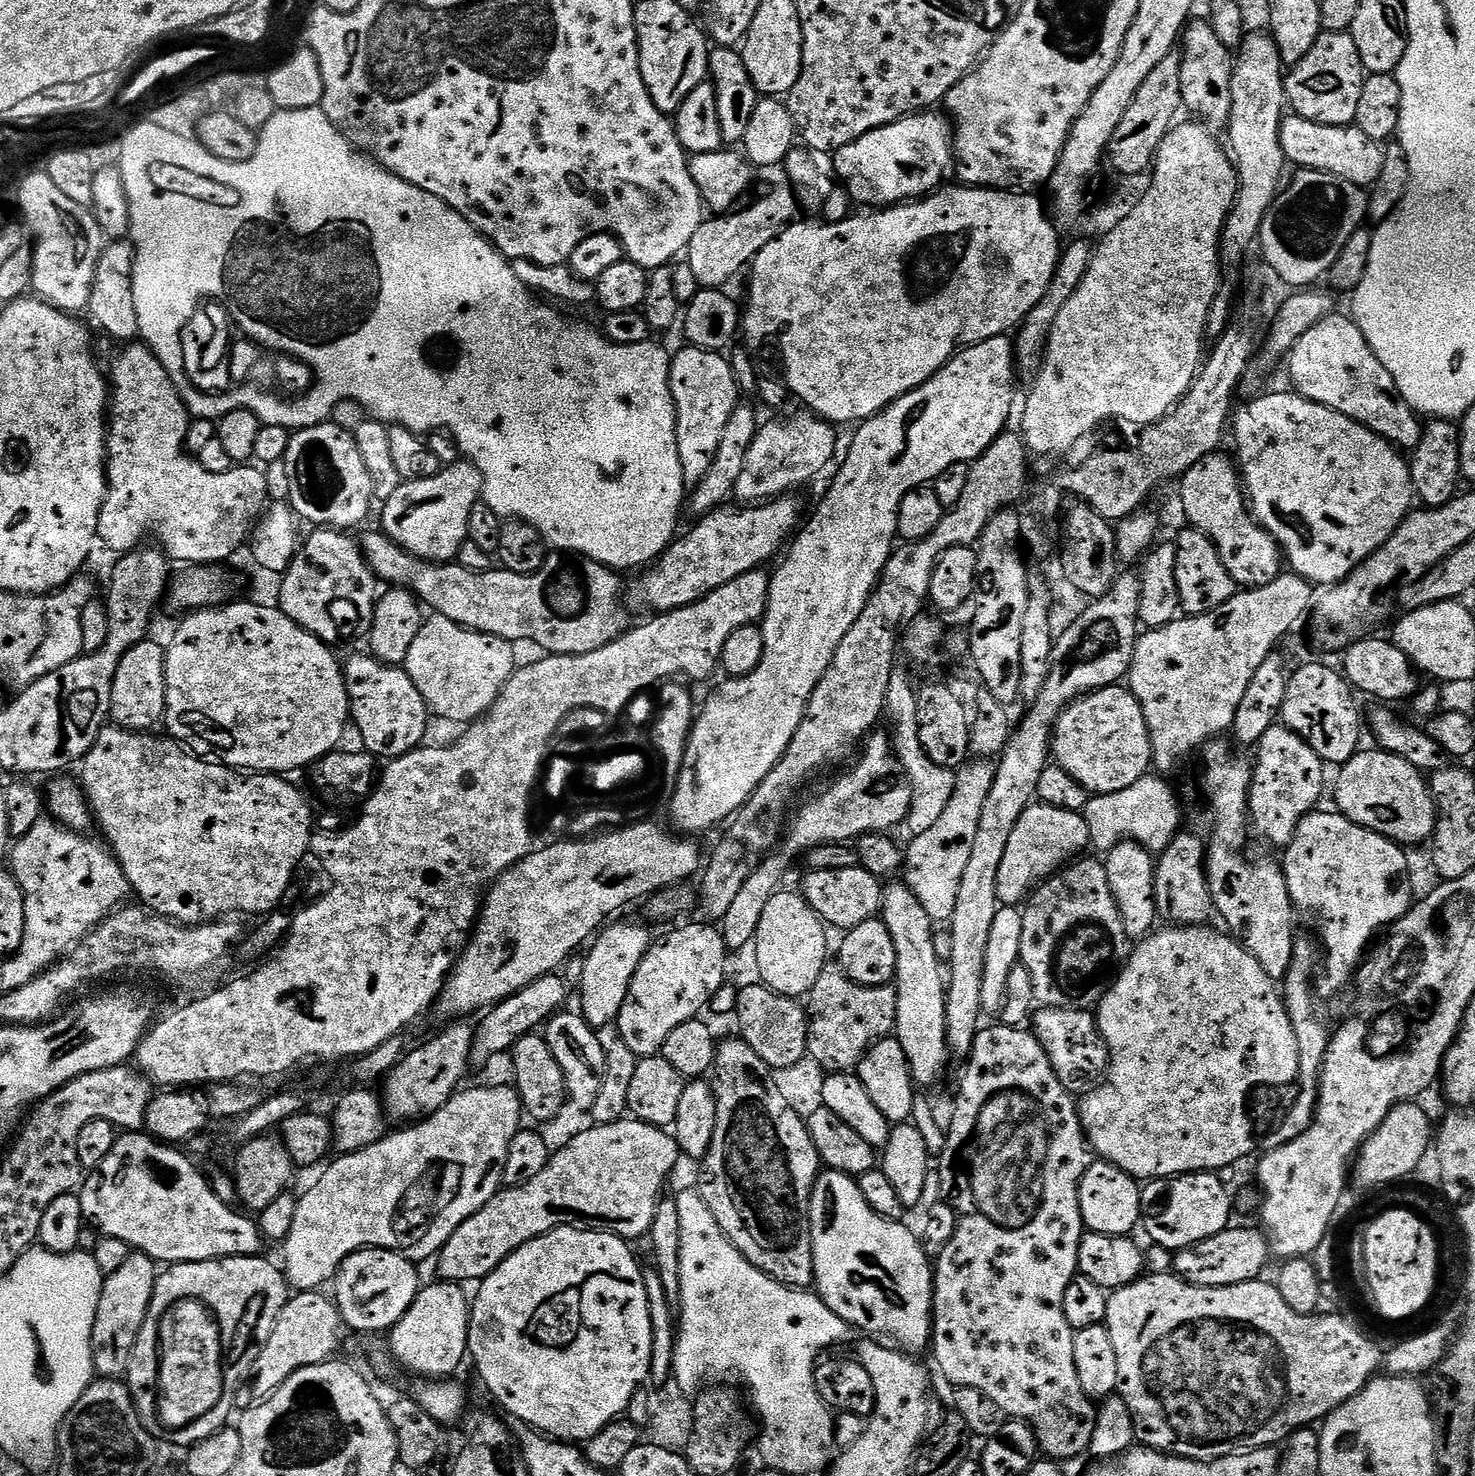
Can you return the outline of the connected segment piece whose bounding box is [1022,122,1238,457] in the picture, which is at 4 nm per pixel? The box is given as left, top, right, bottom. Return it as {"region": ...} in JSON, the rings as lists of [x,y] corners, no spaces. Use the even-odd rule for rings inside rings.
{"region":[[[1177,123],[1168,133],[1168,137],[1160,143],[1156,151],[1154,167],[1150,172],[1151,184],[1145,198],[1135,210],[1122,219],[1122,222],[1114,230],[1104,234],[1099,243],[1095,245],[1092,261],[1078,290],[1074,290],[1070,302],[1066,302],[1066,306],[1062,306],[1058,318],[1052,324],[1052,333],[1048,336],[1048,347],[1044,350],[1044,359],[1035,373],[1036,381],[1033,382],[1032,389],[1029,390],[1028,397],[1024,400],[1022,437],[1027,445],[1027,451],[1033,457],[1060,456],[1063,452],[1070,451],[1083,436],[1090,435],[1099,424],[1104,424],[1107,420],[1125,420],[1126,423],[1138,424],[1137,426],[1156,424],[1176,408],[1196,380],[1196,375],[1202,367],[1202,355],[1205,353],[1207,314],[1211,310],[1216,290],[1222,283],[1220,278],[1220,235],[1228,220],[1228,211],[1232,209],[1232,203],[1236,200],[1238,181],[1235,163],[1230,159],[1225,145],[1221,141],[1220,145],[1212,137],[1215,135],[1203,123],[1191,123]]]}

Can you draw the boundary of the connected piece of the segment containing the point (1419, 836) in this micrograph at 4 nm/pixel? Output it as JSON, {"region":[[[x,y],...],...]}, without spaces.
{"region":[[[1383,750],[1364,751],[1357,751],[1339,769],[1335,807],[1340,815],[1401,846],[1420,844],[1423,840],[1424,843],[1431,841],[1432,833],[1436,830],[1438,813],[1429,781],[1422,775],[1421,769]]]}

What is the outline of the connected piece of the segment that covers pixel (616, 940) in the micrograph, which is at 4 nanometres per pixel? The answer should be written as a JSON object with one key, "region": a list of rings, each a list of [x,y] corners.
{"region":[[[609,923],[595,937],[594,943],[587,949],[588,957],[585,958],[584,969],[580,972],[580,1005],[578,1008],[587,1024],[597,1030],[608,1025],[615,1025],[622,1010],[622,1002],[626,1002],[630,982],[642,958],[654,943],[654,936],[648,933],[647,923],[644,923],[645,925],[616,923]]]}

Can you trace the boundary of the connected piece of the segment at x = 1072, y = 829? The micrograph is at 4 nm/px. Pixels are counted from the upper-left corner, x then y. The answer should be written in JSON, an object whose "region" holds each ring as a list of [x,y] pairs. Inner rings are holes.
{"region":[[[1033,803],[1022,814],[1022,818],[1018,818],[1014,834],[1010,834],[1010,843],[1006,845],[1006,855],[1002,857],[1002,867],[998,870],[998,898],[1001,905],[1019,905],[1048,877],[1056,875],[1069,862],[1075,861],[1083,853],[1080,851],[1084,847],[1087,849],[1089,844],[1087,824],[1081,813]]]}

